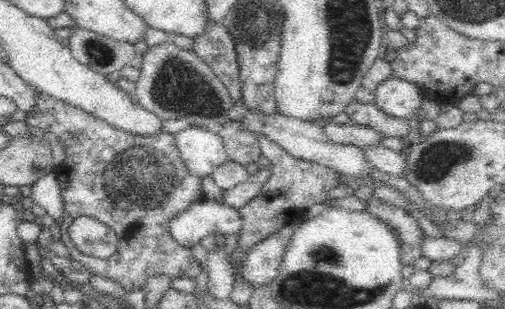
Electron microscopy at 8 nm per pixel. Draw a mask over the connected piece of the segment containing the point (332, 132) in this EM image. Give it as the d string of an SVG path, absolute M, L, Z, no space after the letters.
M331 122L327 124L323 132L327 139L333 143L343 145L354 145L361 148L369 148L375 143L379 143L384 135L381 132L367 126L360 126L353 123L336 124Z

